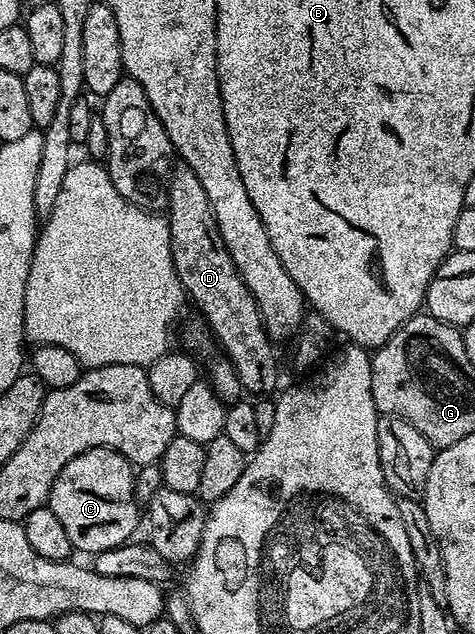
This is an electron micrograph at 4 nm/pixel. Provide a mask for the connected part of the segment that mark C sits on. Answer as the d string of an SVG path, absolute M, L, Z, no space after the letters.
M92 448L67 462L59 470L49 495L48 507L63 522L74 551L94 556L101 551L128 543L139 522L139 510L133 501L134 465L126 456L109 448Z

